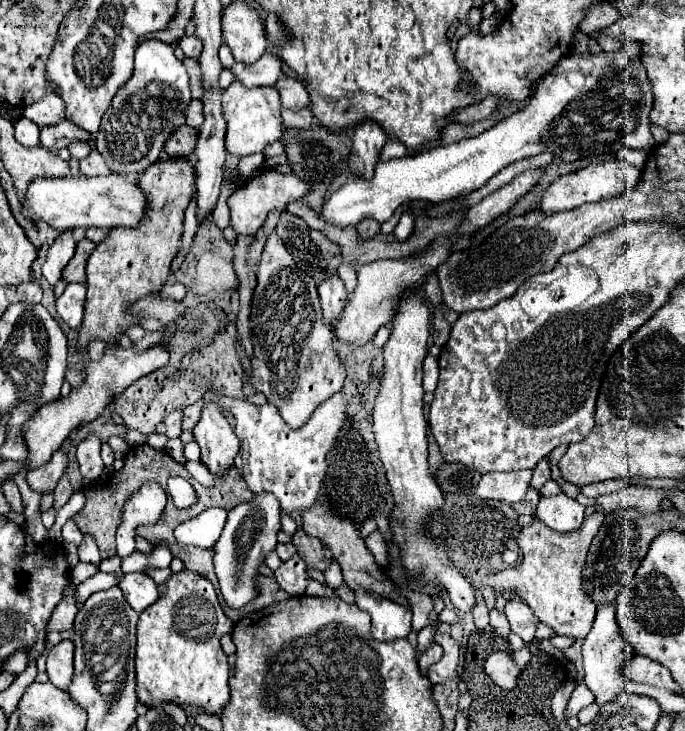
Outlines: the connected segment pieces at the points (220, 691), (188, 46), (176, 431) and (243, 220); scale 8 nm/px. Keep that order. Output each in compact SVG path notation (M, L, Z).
M195 572L173 574L159 586L159 600L151 604L137 622L137 698L147 708L165 702L177 706L195 706L207 714L221 714L229 704L229 664L219 644L223 634L233 630L223 614L215 588Z
M183 36L181 40L179 40L179 48L185 52L185 56L189 56L189 58L197 58L199 54L201 54L201 50L203 50L203 44L201 44L201 40L199 38L195 38L195 36Z
M177 409L171 412L163 421L166 436L168 438L178 438L182 434L181 428L182 410Z
M265 168L261 174L253 176L247 186L235 190L227 204L229 204L229 210L231 210L231 226L235 228L237 234L249 234L253 236L269 210L287 210L287 204L291 204L291 200L299 200L299 196L307 196L307 192L311 192L309 184L305 180L299 180L295 174L281 174L277 170L271 170L271 168Z

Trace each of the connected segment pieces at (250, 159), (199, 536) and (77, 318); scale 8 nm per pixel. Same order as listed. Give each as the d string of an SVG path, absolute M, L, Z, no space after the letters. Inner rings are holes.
M251 154L251 156L243 156L239 162L239 174L251 176L255 172L259 172L263 168L263 154Z
M219 507L209 508L180 524L175 530L175 538L184 545L211 548L219 540L226 520L226 510Z
M67 284L65 292L57 298L57 314L71 328L79 328L83 322L83 306L85 306L85 284Z

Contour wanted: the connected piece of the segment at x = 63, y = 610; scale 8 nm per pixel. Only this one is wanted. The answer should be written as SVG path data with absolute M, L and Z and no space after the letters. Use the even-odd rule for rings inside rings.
M69 576L69 582L67 586L63 588L63 598L61 602L55 606L49 622L47 622L47 628L45 628L45 634L53 632L53 630L71 630L73 626L73 618L77 614L77 606L75 606L75 600L73 600L73 578Z

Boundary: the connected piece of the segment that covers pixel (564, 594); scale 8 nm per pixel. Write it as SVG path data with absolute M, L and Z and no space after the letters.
M595 512L583 520L583 528L579 532L559 534L549 530L541 520L533 520L531 526L521 528L517 534L517 544L523 552L523 560L517 568L501 570L483 578L495 592L515 590L533 610L533 614L547 626L553 628L555 634L563 634L575 640L581 640L591 630L595 620L595 602L587 596L583 588L583 566L587 558L589 544L603 524L605 512Z

